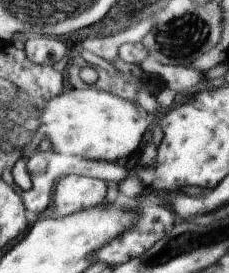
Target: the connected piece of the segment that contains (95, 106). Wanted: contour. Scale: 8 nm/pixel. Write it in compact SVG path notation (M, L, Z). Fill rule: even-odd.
M94 88L63 90L45 102L49 122L45 125L51 149L59 154L106 162L132 161L152 117L137 102L131 103L117 94Z

